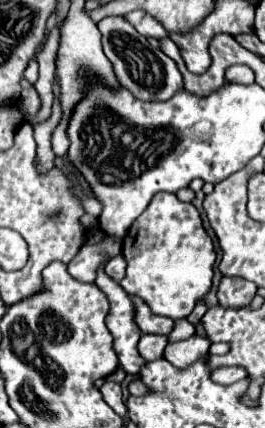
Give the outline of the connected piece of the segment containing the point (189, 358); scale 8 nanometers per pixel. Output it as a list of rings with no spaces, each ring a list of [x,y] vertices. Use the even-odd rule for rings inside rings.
[[[195,334],[193,338],[189,340],[179,340],[179,342],[173,342],[173,344],[167,344],[163,356],[173,362],[177,368],[185,368],[189,366],[191,362],[195,362],[197,358],[205,356],[209,352],[209,346],[213,342],[207,338],[207,336],[199,336]]]

